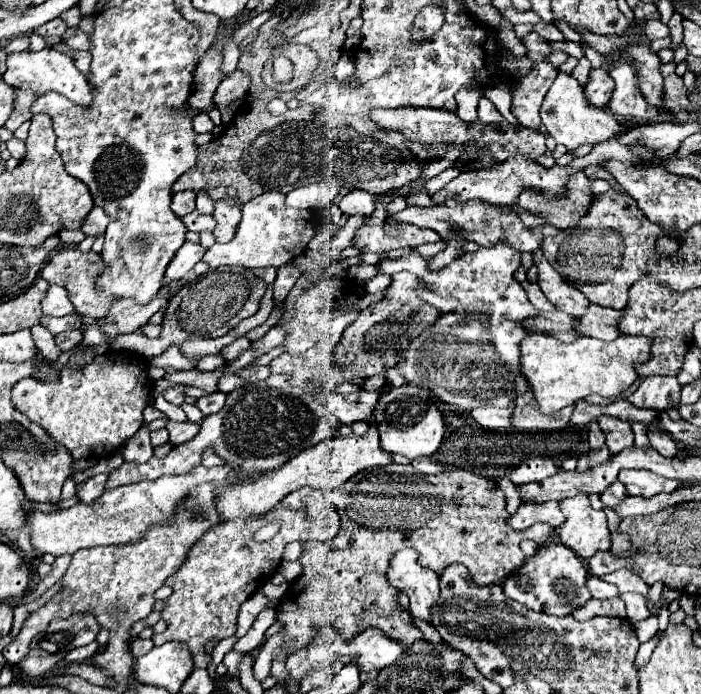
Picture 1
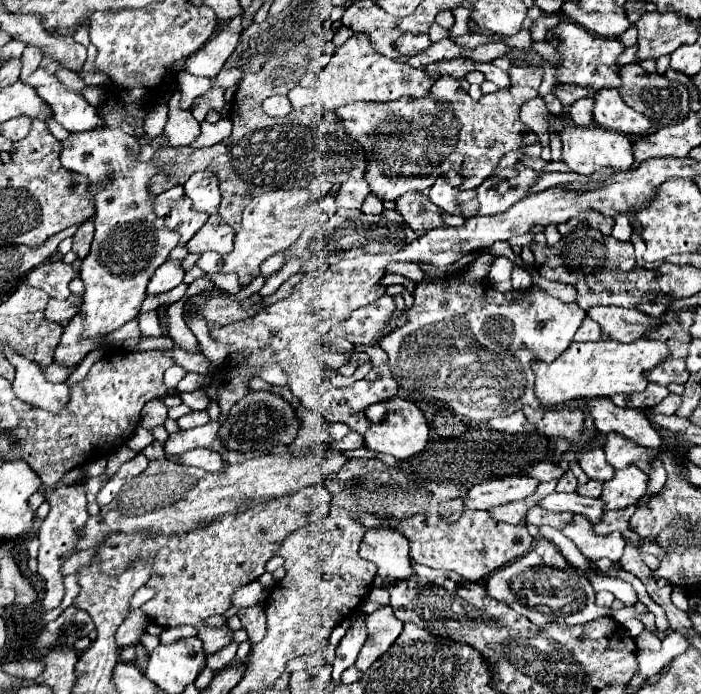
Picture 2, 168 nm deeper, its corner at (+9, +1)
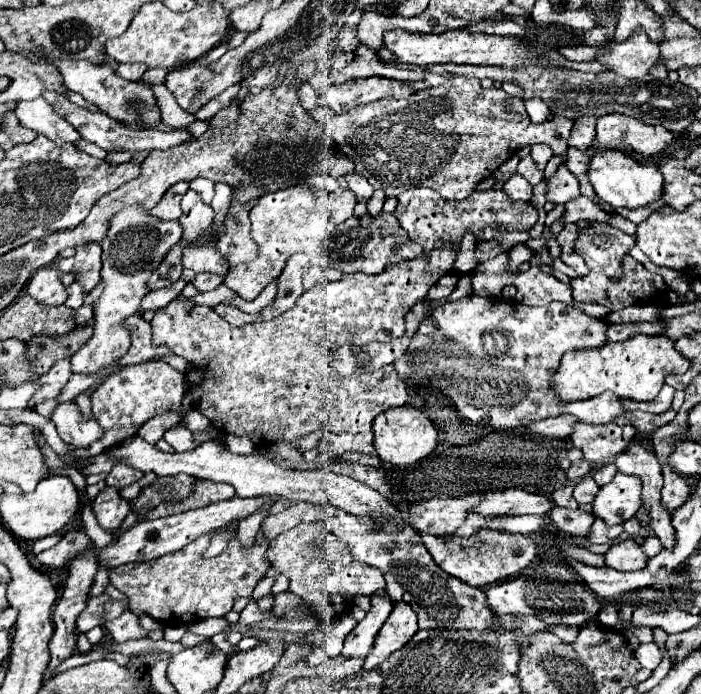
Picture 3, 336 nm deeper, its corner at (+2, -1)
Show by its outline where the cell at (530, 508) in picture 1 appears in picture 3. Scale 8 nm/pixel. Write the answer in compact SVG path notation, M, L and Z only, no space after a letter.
M552 508L548 514L552 526L570 534L570 536L586 536L590 526L594 524L594 516L584 510L568 510L568 508Z

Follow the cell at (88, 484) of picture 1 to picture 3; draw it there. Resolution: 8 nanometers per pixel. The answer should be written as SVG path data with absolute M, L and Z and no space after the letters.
M104 486L92 506L94 506L94 514L98 518L98 524L104 530L118 528L130 510L130 504L126 500L118 498L118 490L114 486Z

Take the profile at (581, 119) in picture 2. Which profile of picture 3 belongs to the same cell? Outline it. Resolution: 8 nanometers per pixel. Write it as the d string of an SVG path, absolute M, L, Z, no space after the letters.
M580 116L572 126L572 134L570 134L568 144L576 146L580 150L586 150L588 146L592 146L594 128L596 128L596 116Z

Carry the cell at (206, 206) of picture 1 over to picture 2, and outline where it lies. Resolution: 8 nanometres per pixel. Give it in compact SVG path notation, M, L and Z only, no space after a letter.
M195 172L185 182L185 194L193 200L193 208L205 214L215 214L219 210L219 180L213 172Z

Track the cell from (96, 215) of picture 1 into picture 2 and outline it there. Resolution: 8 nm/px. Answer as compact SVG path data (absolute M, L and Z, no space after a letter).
M87 220L73 234L73 252L77 254L77 258L85 258L89 254L89 246L91 246L91 240L93 240L93 230L95 230L93 220Z

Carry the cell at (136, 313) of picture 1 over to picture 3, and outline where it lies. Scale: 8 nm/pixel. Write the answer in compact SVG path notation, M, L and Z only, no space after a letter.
M64 358L64 360L58 360L46 374L40 376L40 388L38 392L34 394L32 402L30 402L30 408L34 408L38 402L42 402L44 398L54 398L60 394L60 390L66 386L68 378L72 376L72 370L70 370L70 358Z

